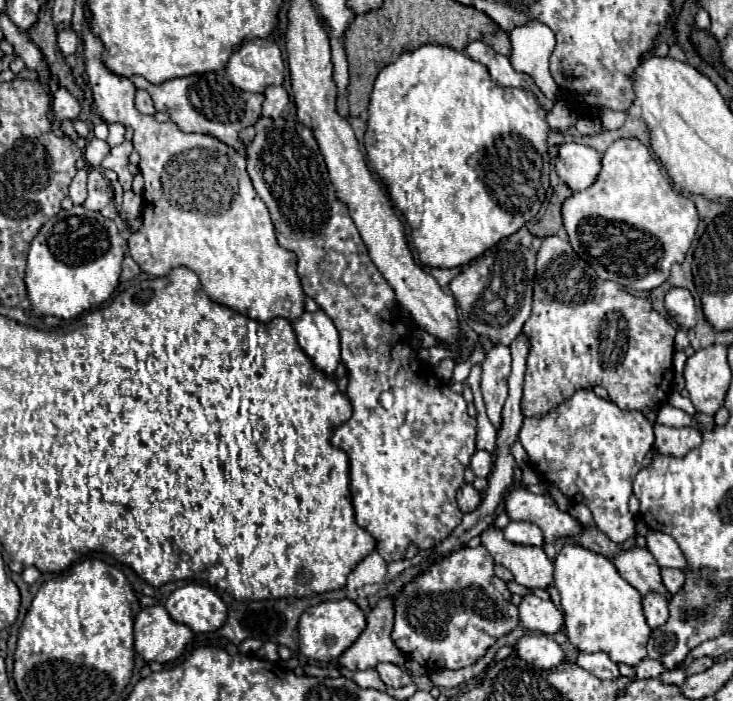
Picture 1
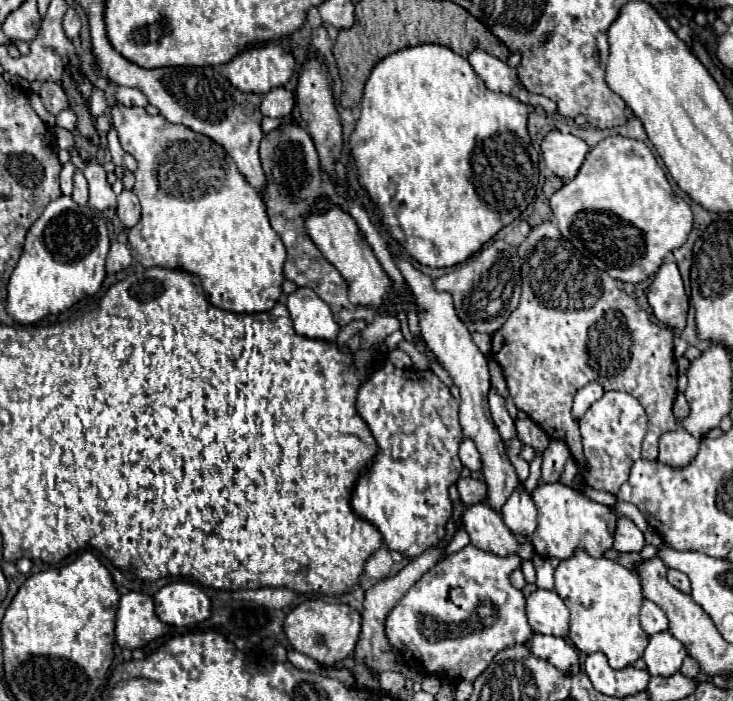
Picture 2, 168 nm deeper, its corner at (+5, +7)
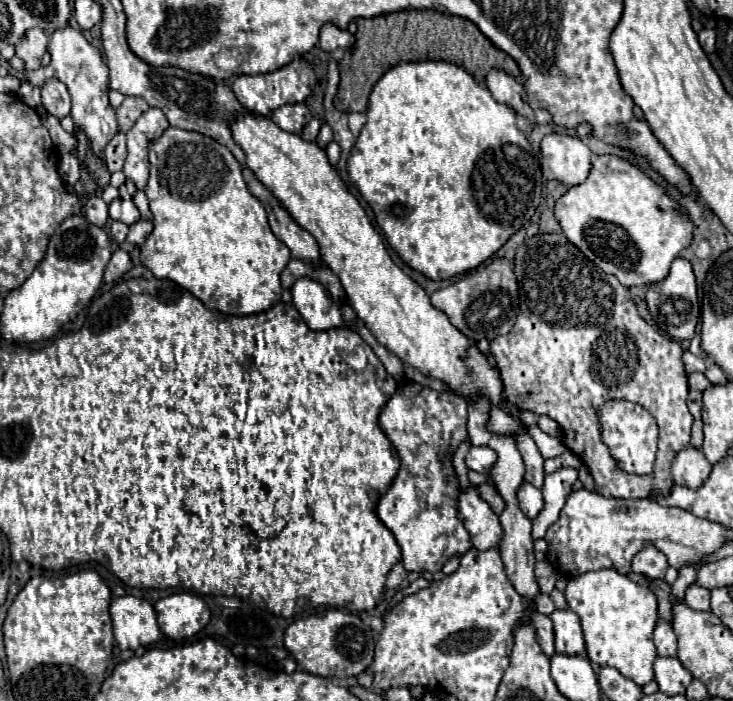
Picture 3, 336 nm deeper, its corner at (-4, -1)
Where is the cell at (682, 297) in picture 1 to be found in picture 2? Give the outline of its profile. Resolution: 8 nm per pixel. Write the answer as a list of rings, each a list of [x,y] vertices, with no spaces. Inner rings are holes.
[[[665,261],[659,267],[653,283],[647,289],[647,299],[655,317],[661,323],[665,323],[677,333],[683,331],[689,309],[689,297],[685,295],[677,263]]]

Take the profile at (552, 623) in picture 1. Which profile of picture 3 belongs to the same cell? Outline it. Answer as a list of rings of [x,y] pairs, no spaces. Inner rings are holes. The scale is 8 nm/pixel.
[[[554,609],[550,615],[554,623],[554,645],[558,653],[582,655],[584,637],[580,627],[580,617],[572,609]]]

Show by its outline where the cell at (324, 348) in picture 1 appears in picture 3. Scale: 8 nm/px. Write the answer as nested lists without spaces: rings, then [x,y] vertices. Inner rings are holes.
[[[298,279],[292,287],[292,303],[300,311],[302,319],[308,323],[312,331],[330,331],[336,327],[342,327],[342,313],[340,307],[332,301],[330,293],[316,281],[312,279]]]

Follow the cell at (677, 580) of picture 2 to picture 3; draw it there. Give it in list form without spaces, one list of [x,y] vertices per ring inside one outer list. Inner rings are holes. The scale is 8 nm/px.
[[[692,583],[692,585],[686,589],[684,601],[686,601],[692,609],[708,611],[708,609],[710,609],[710,591],[708,591],[706,587],[700,587],[698,583]]]

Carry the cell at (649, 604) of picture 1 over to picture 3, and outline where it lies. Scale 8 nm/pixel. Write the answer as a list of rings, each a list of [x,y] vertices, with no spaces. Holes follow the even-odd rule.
[[[658,619],[656,629],[654,629],[654,643],[658,649],[658,655],[676,655],[676,635],[672,625],[666,619]]]

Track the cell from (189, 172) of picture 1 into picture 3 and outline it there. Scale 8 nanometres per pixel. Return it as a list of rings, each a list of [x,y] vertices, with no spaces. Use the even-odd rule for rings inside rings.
[[[168,127],[158,139],[150,141],[148,143],[148,155],[150,155],[150,179],[148,179],[148,185],[146,185],[146,197],[150,201],[150,211],[154,215],[154,231],[152,231],[152,235],[148,235],[146,243],[140,247],[142,265],[146,265],[154,273],[154,277],[170,279],[170,281],[178,283],[180,287],[184,287],[192,295],[196,295],[208,309],[218,309],[218,311],[222,311],[226,315],[254,315],[254,313],[268,311],[270,307],[274,307],[280,301],[280,295],[282,295],[280,273],[290,261],[290,251],[270,231],[270,225],[268,225],[268,219],[266,219],[266,209],[248,191],[248,187],[246,187],[246,183],[242,179],[242,169],[240,169],[238,161],[234,159],[234,155],[224,145],[216,143],[214,139],[210,139],[210,137],[202,135],[202,133],[184,131],[184,129],[176,129],[176,127]]]

